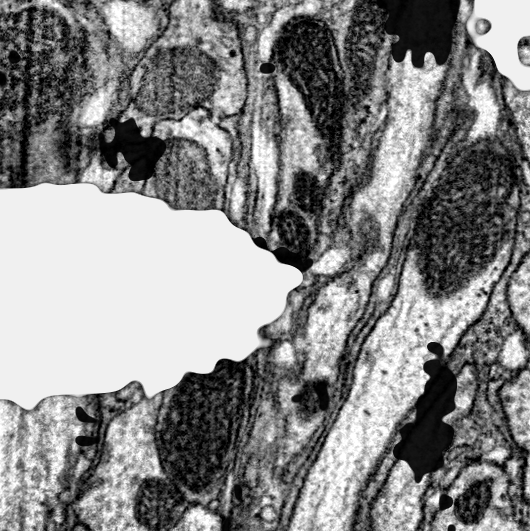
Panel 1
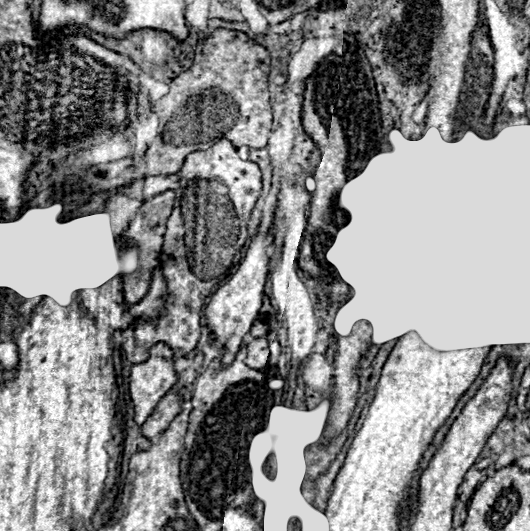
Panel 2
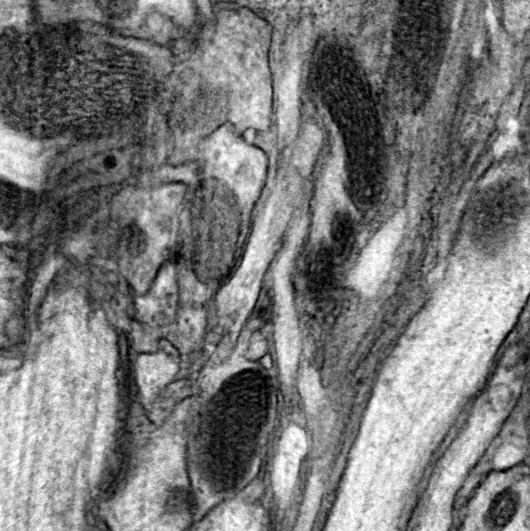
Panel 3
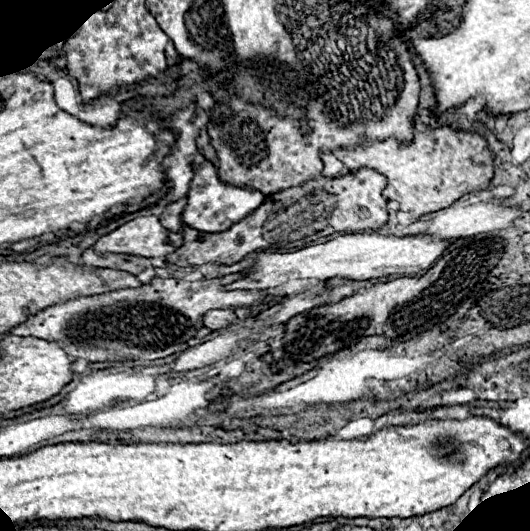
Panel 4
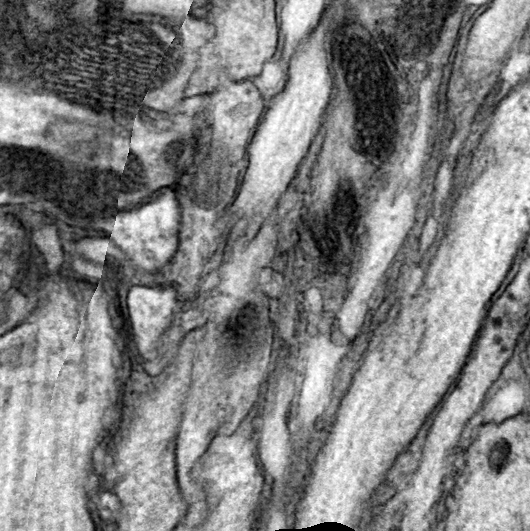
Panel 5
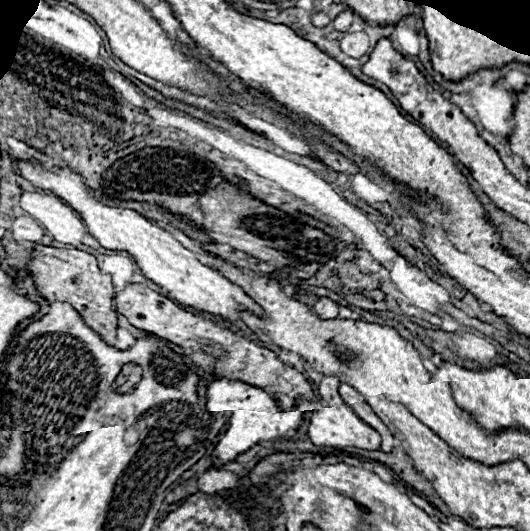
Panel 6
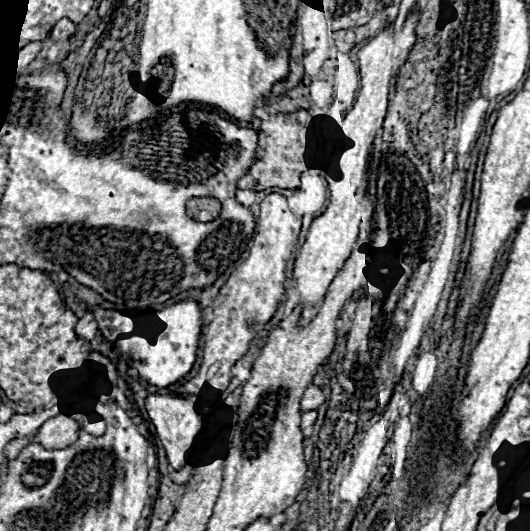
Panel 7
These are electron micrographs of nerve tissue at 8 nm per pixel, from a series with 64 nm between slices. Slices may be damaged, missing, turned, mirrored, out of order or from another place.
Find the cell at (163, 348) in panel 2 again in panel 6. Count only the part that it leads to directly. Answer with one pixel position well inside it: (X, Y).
(334, 422)

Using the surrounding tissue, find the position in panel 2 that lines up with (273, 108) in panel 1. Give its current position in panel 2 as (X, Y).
(297, 140)

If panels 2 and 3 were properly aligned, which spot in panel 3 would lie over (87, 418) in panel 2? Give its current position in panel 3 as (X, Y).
(89, 394)

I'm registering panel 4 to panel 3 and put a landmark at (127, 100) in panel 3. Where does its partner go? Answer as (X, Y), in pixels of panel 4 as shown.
(354, 77)

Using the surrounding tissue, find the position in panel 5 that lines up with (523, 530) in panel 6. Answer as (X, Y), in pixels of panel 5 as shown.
(127, 528)

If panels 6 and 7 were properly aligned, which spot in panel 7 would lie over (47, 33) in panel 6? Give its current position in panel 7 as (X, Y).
(499, 33)

